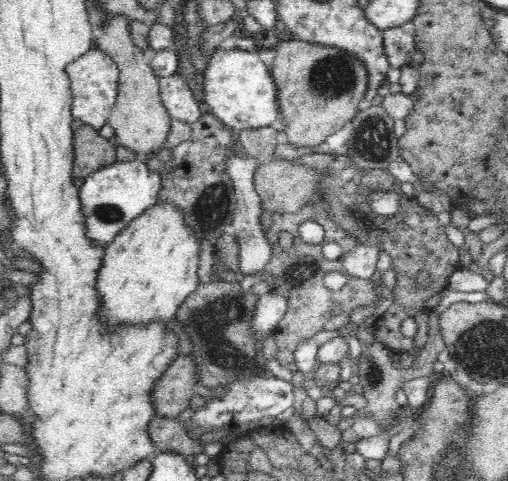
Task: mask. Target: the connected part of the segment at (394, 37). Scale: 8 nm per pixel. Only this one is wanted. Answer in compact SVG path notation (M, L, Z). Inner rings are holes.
M400 26L382 30L384 49L390 68L400 68L402 64L411 60L415 50L415 34L405 33Z

